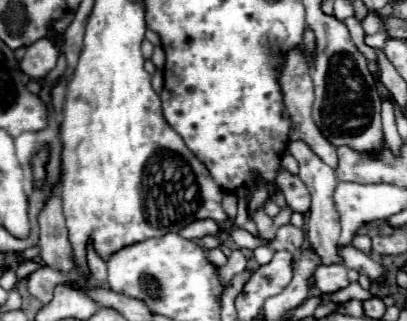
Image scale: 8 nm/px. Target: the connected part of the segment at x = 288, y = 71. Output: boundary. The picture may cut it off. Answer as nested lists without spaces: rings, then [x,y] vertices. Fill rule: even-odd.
[[[294,49],[286,55],[286,63],[280,73],[280,85],[284,91],[284,103],[286,103],[286,117],[292,117],[292,129],[290,129],[290,139],[302,139],[304,143],[310,145],[310,149],[332,169],[338,167],[338,153],[336,147],[320,133],[312,119],[312,101],[314,101],[314,89],[312,89],[312,79],[310,79],[310,65],[306,57],[302,55],[300,49]]]

